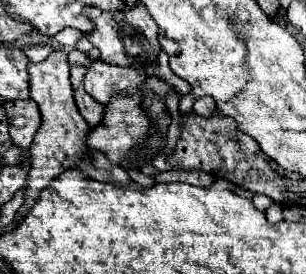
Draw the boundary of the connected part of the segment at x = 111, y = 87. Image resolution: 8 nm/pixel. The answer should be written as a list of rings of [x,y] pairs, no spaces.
[[[96,61],[88,67],[84,75],[84,89],[92,95],[98,103],[108,105],[114,95],[124,89],[138,89],[146,81],[146,73],[132,67],[120,67],[104,61]]]

